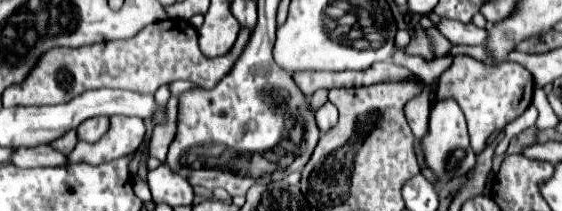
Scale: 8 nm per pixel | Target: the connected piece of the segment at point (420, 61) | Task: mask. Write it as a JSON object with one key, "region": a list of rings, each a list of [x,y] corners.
{"region":[[[395,53],[393,55],[393,63],[403,65],[411,73],[417,73],[417,77],[421,77],[427,85],[431,85],[451,67],[453,55],[443,55],[443,57],[435,57],[435,59],[427,61],[423,57],[409,55],[409,53]]]}

